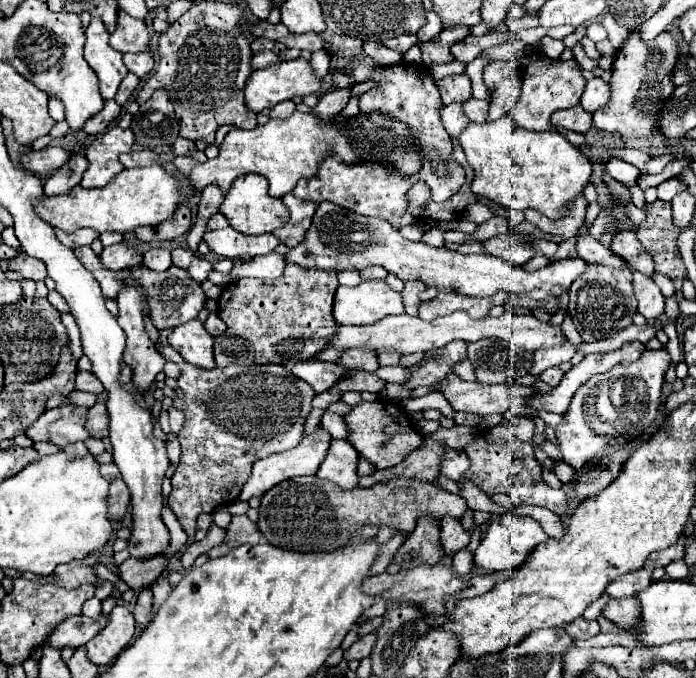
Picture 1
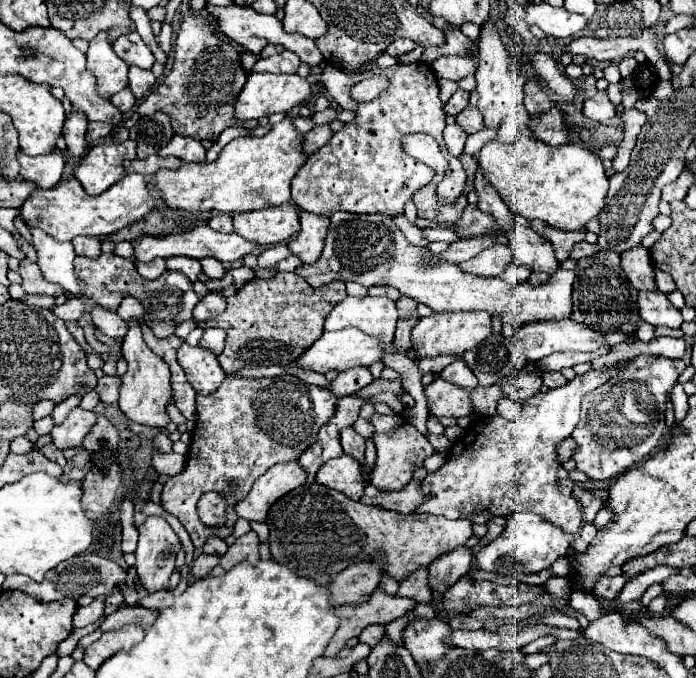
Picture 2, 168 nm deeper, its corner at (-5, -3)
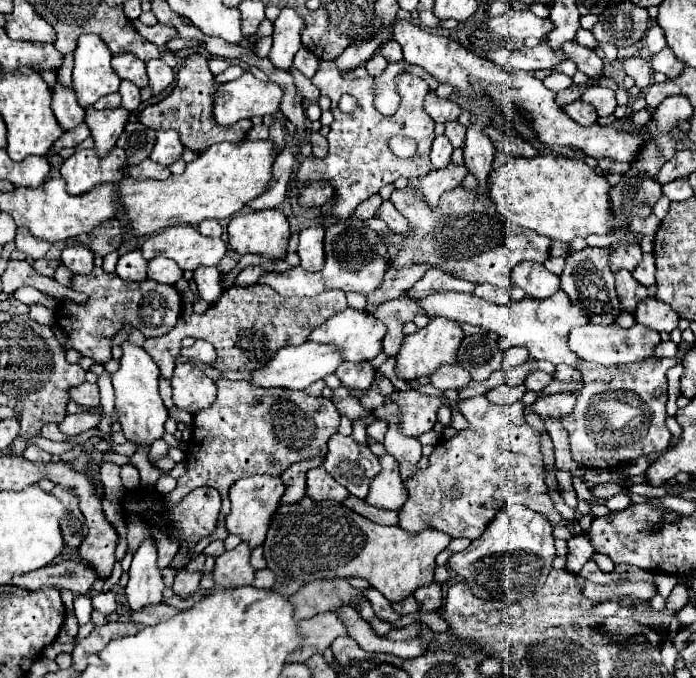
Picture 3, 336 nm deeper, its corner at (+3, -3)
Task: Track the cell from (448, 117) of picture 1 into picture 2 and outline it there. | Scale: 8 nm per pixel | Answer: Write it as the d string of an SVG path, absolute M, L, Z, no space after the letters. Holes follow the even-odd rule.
M451 123L451 125L447 125L447 127L445 127L443 139L445 139L445 147L447 147L449 155L459 157L459 155L463 153L463 145L465 145L467 133L465 133L465 131L463 131L459 125Z

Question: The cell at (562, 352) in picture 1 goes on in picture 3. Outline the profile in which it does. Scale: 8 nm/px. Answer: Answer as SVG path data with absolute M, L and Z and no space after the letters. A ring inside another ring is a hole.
M501 385L501 387L497 387L497 389L491 389L485 397L487 397L491 403L495 403L495 405L509 407L509 405L521 401L521 397L523 397L525 393L527 393L527 387L525 387L525 385L517 385L517 387L513 387L513 385Z

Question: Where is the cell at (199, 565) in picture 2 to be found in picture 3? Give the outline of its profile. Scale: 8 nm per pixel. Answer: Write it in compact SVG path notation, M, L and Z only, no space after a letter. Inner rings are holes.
M181 569L175 577L175 583L173 583L173 591L181 597L187 597L191 595L193 591L199 589L199 579L201 579L201 573L189 573L185 569Z

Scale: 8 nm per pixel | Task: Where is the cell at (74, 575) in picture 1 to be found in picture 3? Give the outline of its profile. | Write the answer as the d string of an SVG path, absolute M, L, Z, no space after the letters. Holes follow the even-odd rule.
M63 559L55 565L41 567L39 571L27 573L27 575L17 575L13 577L13 585L27 589L27 591L39 591L39 589L67 589L75 597L77 595L87 595L91 593L91 585L97 581L97 573L93 567L89 567L83 561L73 561L73 559Z

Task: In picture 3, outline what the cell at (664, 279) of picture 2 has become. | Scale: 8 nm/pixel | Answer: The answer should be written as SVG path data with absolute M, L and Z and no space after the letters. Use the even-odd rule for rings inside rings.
M643 253L643 259L641 263L637 265L637 269L633 271L633 277L649 287L649 285L655 285L655 259L653 259L653 253Z

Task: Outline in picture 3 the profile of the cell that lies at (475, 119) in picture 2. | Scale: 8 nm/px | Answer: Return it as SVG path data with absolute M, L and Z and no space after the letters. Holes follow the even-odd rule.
M449 121L445 123L445 135L449 137L449 141L453 143L453 147L463 147L465 143L465 125L461 125L459 121Z

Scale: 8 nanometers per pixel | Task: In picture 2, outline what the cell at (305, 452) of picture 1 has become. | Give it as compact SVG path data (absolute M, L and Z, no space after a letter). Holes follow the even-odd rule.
M297 461L273 465L265 475L261 475L245 499L235 505L235 511L245 521L265 521L271 505L285 493L297 489L307 479L307 473Z

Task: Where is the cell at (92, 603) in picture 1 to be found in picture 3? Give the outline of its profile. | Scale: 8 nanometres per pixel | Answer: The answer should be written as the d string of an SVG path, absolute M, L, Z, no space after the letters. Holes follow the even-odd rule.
M107 591L107 593L97 593L93 597L93 609L101 611L101 613L113 613L115 611L115 593Z

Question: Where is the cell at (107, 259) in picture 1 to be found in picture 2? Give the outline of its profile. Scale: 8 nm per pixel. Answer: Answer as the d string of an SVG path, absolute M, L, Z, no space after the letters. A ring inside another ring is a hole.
M197 225L197 227L191 227L191 229L181 229L181 231L175 231L175 233L169 233L169 235L163 235L163 237L143 237L137 245L135 245L135 259L137 261L143 261L143 263L149 263L153 261L155 257L173 257L173 255L185 255L185 257L195 257L195 259L203 259L203 257L215 257L223 263L233 263L237 259L241 259L243 255L251 253L255 247L255 243L243 239L241 235L237 233L219 233L219 231L213 231L209 225Z

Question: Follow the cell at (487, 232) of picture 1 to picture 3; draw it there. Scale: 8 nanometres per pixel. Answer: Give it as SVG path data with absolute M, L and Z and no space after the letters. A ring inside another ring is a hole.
M415 263L409 267L391 267L385 273L385 281L381 285L381 289L377 289L377 293L369 293L367 295L367 307L365 311L373 313L373 309L381 303L381 301L389 301L395 297L401 297L405 291L409 291L427 271L431 269L429 263Z

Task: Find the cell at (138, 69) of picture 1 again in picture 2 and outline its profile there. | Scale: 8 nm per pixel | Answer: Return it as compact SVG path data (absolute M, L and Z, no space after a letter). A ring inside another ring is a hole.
M129 67L129 89L133 91L135 99L143 99L153 87L157 79L153 77L151 71L139 69L139 67Z

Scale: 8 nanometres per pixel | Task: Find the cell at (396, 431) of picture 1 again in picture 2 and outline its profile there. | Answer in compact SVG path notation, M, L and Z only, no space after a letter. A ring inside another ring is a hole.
M375 413L371 423L375 425L373 441L377 445L377 461L371 473L371 483L381 491L401 491L411 481L411 473L416 467L423 466L423 461L435 453L435 449L429 445L427 437L422 435L403 417L387 417Z

